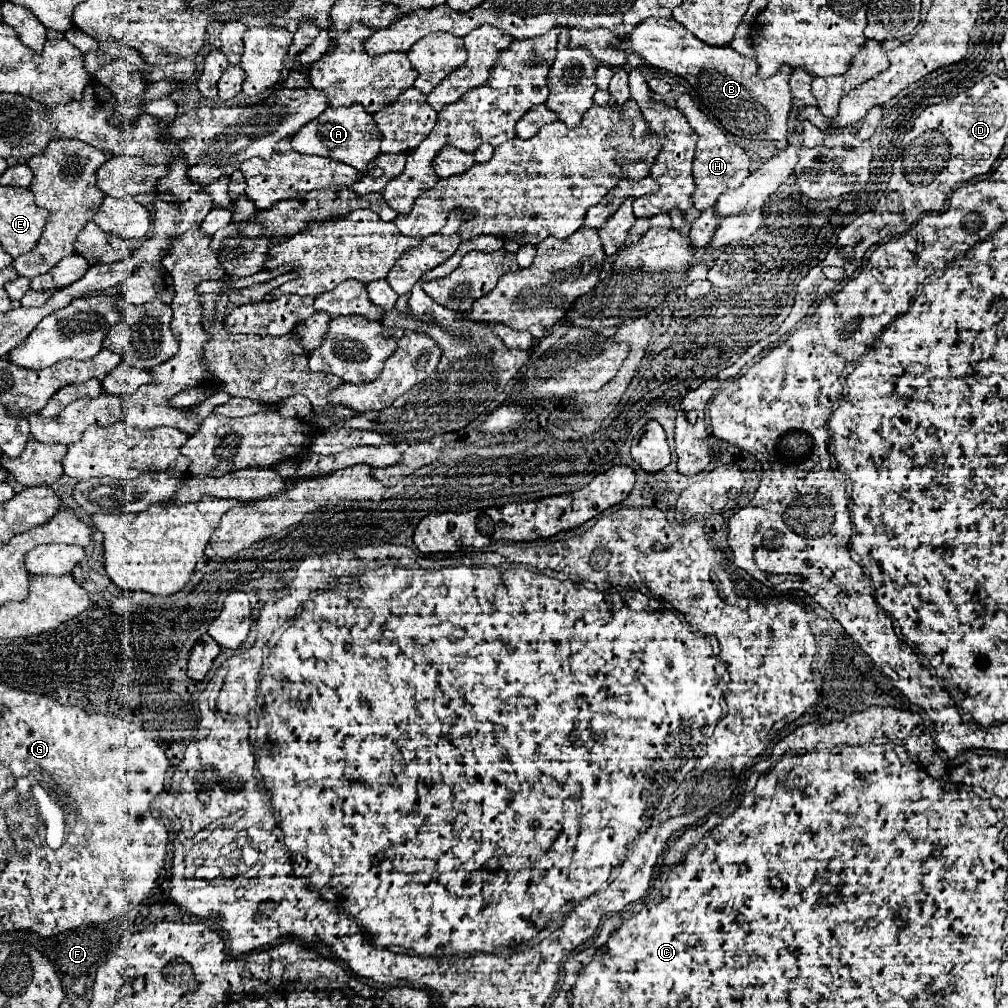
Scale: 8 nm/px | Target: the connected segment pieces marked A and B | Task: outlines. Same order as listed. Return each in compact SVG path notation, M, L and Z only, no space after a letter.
M363 105L329 107L325 113L303 125L303 129L299 129L291 139L291 147L299 153L325 155L329 159L347 163L355 169L365 169L365 165L379 155L379 143L381 133L377 129L377 123L373 115L363 109Z
M649 17L641 21L631 35L619 39L619 49L641 55L653 67L685 77L705 107L733 135L757 139L757 129L773 129L773 123L779 123L781 107L791 107L791 69L787 65L781 65L769 79L759 79L755 59L743 57L731 47L711 47L673 19Z

